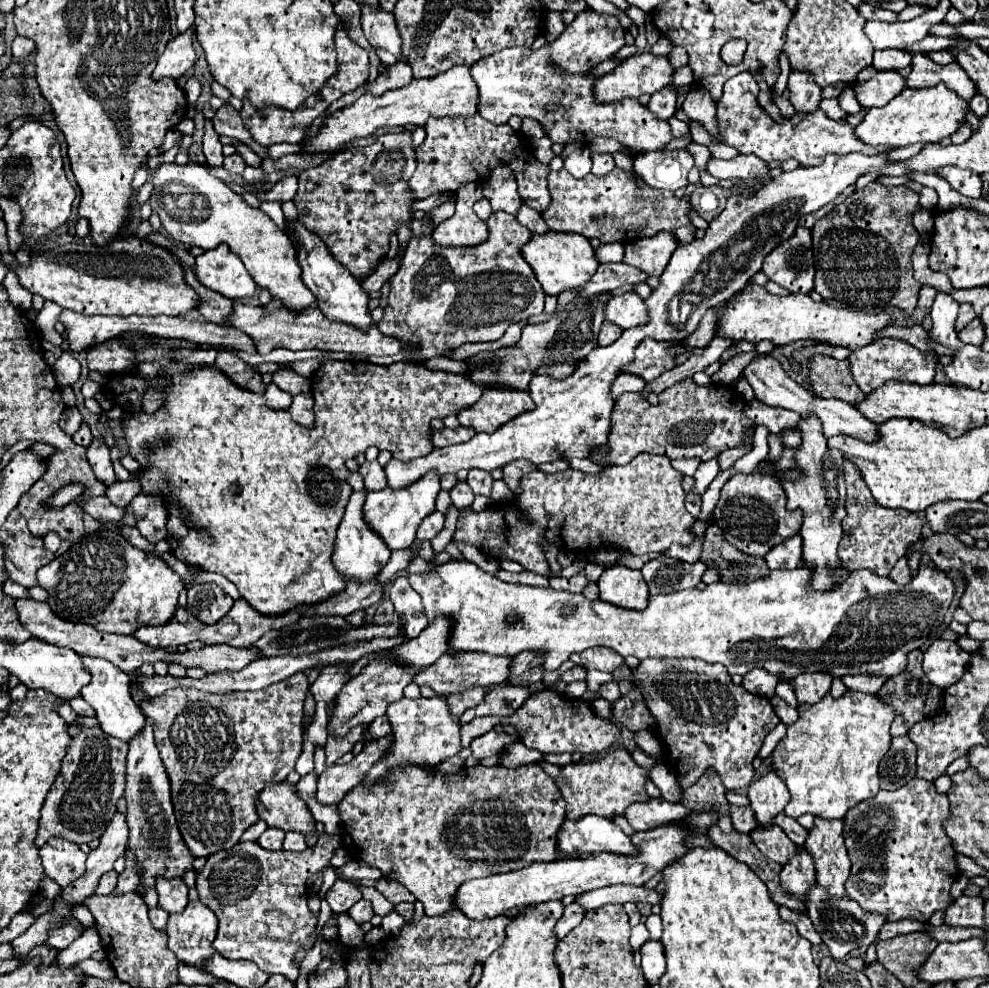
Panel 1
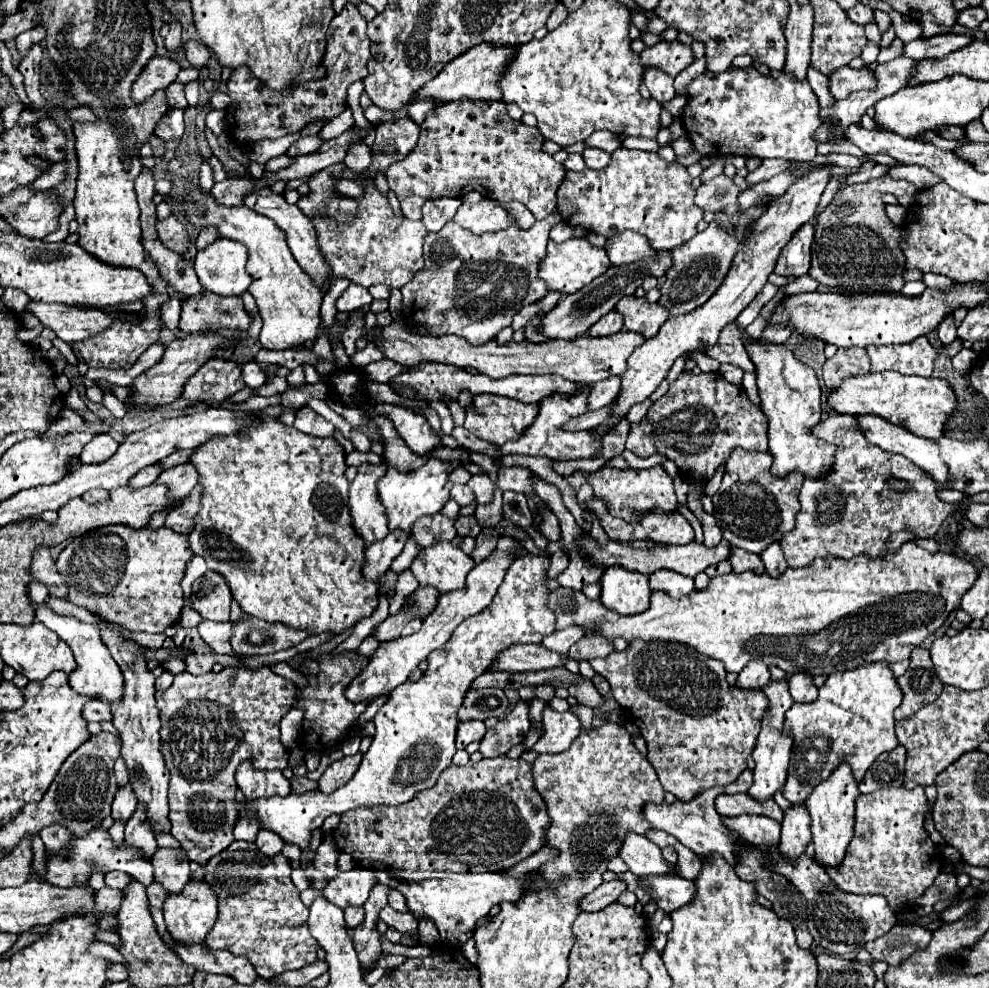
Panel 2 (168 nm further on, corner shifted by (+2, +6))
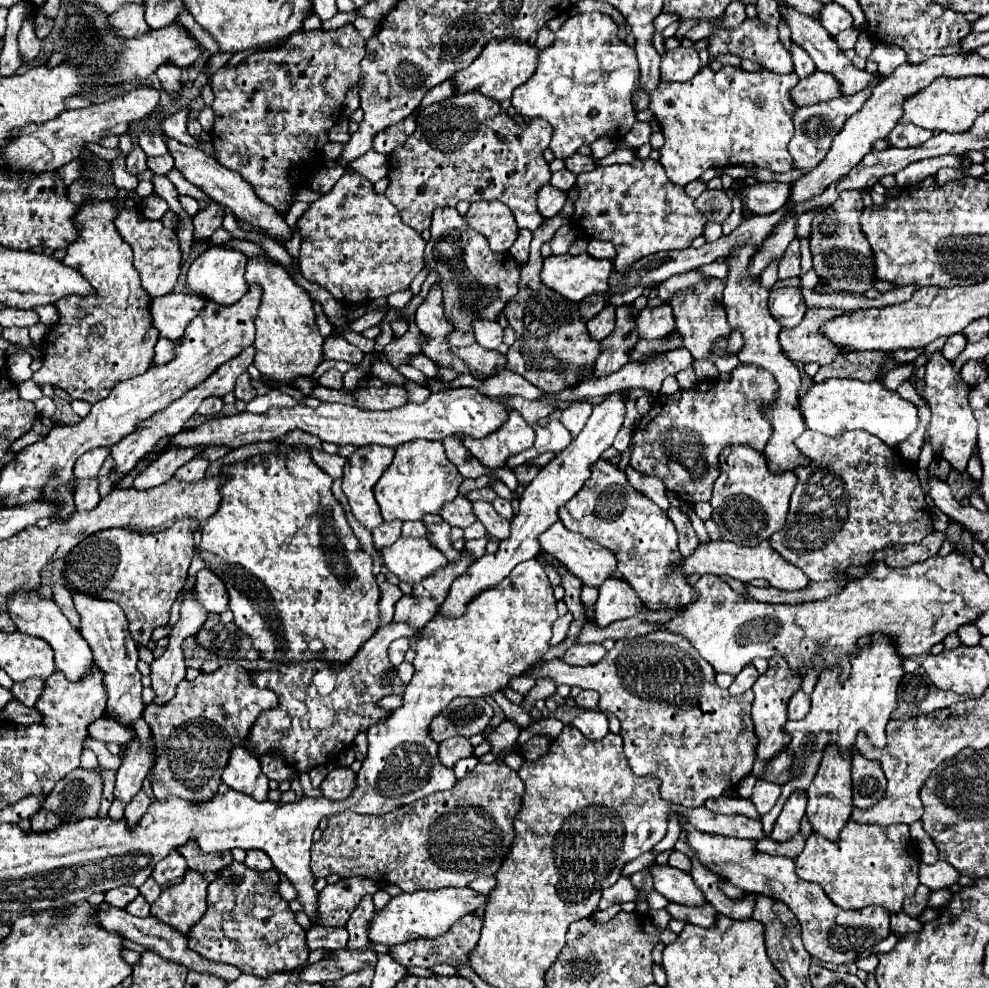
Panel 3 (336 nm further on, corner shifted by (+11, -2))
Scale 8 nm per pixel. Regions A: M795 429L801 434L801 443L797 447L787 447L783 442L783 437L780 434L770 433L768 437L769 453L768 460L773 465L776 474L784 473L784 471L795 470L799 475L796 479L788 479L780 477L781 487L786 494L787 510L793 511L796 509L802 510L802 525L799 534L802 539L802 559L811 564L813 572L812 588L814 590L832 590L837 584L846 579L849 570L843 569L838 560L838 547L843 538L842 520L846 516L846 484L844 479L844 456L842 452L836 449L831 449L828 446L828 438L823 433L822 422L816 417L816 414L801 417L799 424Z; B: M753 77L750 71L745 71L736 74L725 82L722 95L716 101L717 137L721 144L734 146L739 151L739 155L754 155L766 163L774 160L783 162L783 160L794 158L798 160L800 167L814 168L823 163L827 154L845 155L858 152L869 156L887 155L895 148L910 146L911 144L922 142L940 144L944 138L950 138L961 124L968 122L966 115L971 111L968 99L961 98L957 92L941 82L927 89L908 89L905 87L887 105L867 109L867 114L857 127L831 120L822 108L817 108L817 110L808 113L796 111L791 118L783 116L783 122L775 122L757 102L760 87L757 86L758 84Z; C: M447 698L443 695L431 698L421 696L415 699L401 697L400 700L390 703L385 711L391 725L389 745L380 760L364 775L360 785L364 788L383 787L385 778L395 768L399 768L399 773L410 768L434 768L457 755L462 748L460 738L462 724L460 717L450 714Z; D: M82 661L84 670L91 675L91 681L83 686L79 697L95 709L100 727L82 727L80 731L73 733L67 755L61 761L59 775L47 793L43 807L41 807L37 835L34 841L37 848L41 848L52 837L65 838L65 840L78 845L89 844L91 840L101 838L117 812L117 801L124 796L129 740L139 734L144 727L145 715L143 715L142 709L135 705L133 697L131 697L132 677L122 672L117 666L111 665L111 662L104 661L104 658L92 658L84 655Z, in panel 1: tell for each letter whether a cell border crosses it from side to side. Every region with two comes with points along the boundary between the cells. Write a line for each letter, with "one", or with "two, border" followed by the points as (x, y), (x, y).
A: one
B: two, border (855, 127), (854, 132), (856, 135), (869, 145), (884, 144), (890, 145), (893, 148)
C: one
D: two, border (100, 726), (104, 733), (108, 733), (112, 737), (117, 737), (127, 743)

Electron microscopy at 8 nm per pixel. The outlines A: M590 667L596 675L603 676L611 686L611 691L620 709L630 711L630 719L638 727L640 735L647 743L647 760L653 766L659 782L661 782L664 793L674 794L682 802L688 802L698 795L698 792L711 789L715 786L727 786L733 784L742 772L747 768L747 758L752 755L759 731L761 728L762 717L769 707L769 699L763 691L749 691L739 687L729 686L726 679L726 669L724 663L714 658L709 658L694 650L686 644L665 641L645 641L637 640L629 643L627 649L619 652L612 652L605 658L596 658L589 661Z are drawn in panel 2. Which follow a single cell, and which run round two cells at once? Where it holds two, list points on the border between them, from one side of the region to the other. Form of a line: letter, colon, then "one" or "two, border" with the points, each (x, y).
A: one

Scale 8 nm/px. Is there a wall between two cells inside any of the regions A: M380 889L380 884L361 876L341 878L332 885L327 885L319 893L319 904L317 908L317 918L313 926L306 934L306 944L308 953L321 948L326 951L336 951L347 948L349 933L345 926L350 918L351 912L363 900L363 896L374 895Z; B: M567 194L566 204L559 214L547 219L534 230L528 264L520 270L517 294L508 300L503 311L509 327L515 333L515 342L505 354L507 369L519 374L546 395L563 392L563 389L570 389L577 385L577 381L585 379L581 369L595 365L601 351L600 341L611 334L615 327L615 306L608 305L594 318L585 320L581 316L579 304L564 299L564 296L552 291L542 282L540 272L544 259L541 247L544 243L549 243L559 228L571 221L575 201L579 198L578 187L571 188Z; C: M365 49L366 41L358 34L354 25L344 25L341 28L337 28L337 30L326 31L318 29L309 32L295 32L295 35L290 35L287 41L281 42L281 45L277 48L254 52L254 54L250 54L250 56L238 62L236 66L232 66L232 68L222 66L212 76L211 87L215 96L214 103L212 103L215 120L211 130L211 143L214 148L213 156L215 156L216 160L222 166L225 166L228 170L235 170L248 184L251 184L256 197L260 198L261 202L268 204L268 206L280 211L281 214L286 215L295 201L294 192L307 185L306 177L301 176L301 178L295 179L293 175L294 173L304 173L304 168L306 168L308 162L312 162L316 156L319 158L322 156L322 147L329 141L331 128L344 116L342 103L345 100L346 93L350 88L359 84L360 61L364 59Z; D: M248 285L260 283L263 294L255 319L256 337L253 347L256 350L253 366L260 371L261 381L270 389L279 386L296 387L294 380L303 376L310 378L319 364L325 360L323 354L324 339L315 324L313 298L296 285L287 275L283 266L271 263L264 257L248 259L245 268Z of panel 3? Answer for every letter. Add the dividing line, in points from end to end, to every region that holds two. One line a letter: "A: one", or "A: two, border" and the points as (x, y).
A: two, border (314, 925), (329, 926), (344, 927)
B: two, border (587, 320), (588, 334), (593, 339), (599, 341)
C: one
D: one

